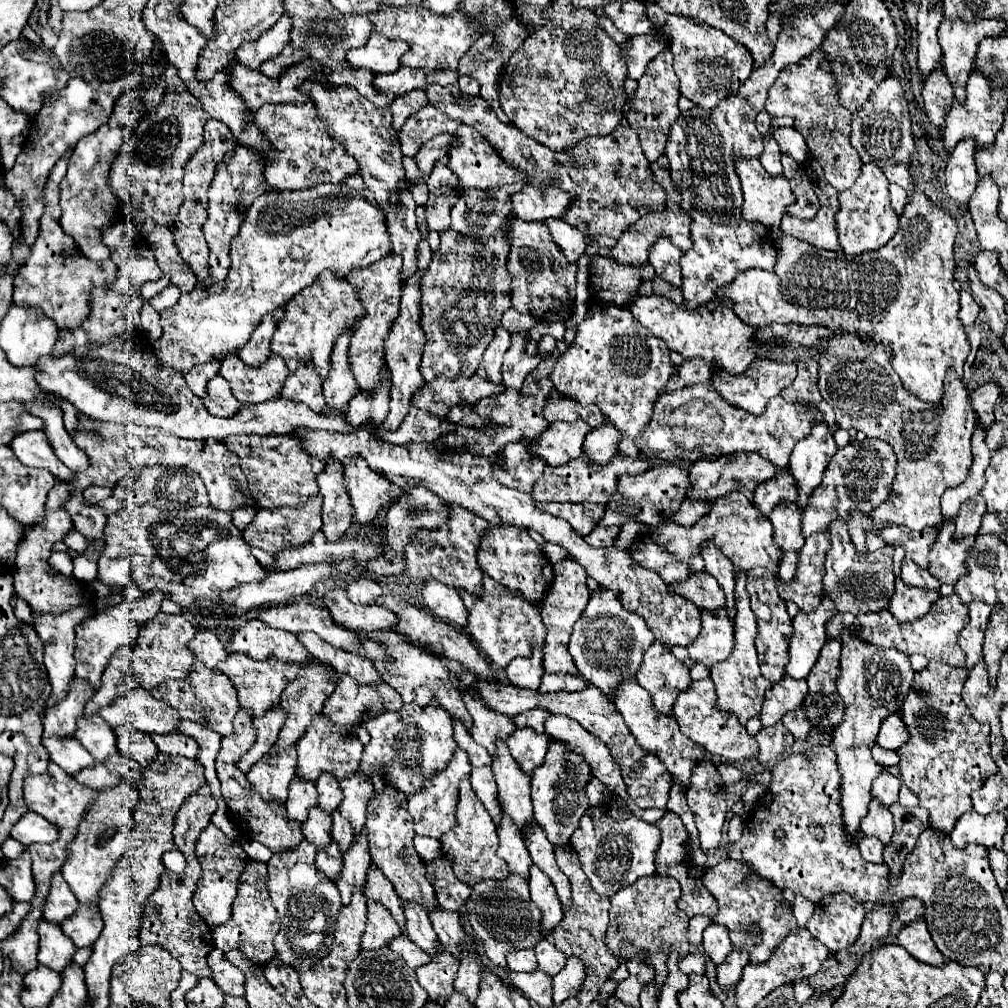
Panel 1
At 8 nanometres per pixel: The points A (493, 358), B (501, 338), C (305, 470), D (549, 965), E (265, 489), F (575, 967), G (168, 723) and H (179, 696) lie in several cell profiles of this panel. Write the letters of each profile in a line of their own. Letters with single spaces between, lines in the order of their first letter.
A B
C E
D
F
G
H

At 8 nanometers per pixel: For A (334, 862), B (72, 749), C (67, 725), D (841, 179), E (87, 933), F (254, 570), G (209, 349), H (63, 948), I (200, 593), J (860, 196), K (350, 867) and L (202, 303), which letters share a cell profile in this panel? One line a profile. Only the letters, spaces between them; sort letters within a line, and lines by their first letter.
A
B
C
D
E
F I
G L
H
J
K

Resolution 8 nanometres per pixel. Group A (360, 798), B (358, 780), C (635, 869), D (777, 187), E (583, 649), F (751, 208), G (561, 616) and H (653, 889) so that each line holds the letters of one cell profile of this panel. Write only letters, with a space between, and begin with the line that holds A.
A B
C
D F
E
G
H

